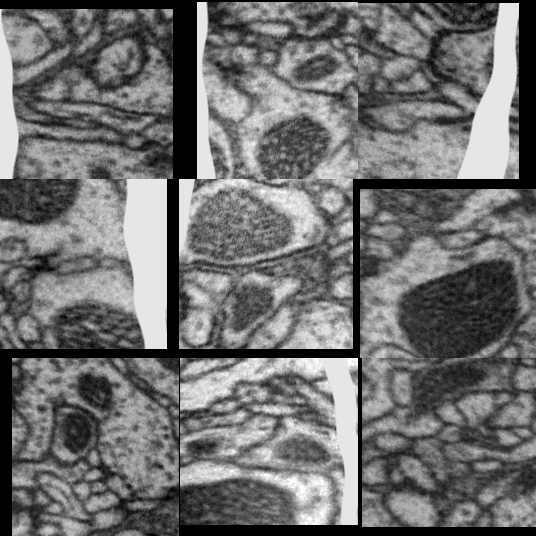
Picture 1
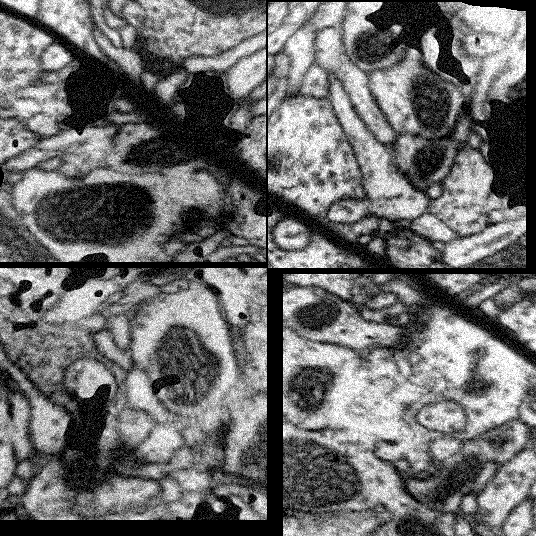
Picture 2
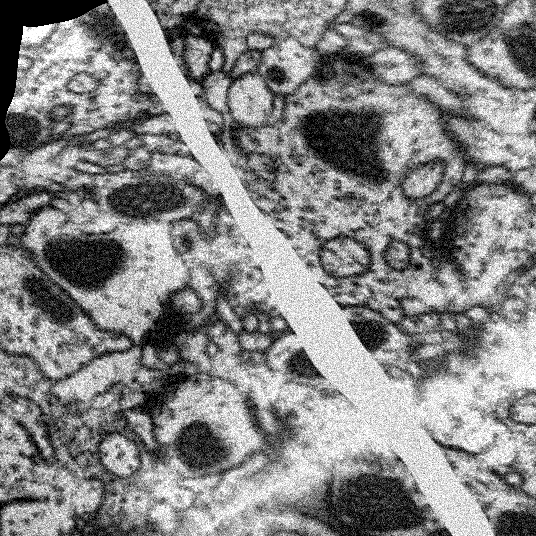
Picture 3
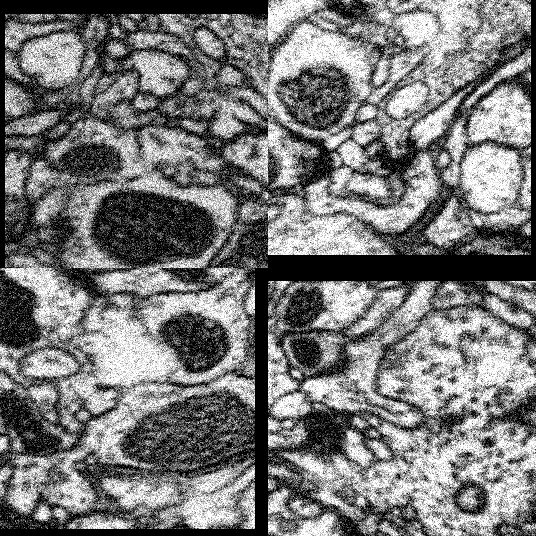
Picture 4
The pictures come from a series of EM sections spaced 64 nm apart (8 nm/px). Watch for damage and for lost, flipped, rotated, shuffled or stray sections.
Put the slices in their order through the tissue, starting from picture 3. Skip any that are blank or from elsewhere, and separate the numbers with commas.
3, 2, 4, 1

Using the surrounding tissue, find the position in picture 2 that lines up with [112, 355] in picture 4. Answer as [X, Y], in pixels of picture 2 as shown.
[384, 405]

